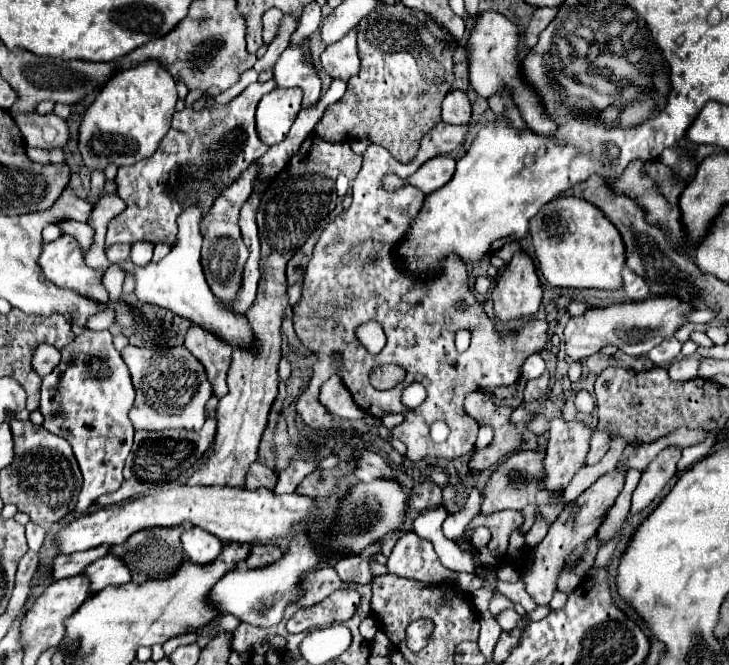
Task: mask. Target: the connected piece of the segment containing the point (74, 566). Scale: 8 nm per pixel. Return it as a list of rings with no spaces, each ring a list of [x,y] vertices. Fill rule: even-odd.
[[[100,545],[88,551],[80,551],[80,553],[72,553],[72,555],[58,555],[54,559],[54,567],[52,567],[52,579],[66,579],[66,577],[74,577],[80,575],[84,571],[84,567],[88,567],[92,561],[108,555],[110,545]]]

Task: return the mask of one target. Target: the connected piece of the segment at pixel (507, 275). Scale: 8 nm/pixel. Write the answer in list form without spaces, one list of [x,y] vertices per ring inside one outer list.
[[[516,251],[500,273],[496,287],[492,289],[492,301],[494,313],[502,323],[536,315],[542,301],[542,287],[534,261],[524,251]]]

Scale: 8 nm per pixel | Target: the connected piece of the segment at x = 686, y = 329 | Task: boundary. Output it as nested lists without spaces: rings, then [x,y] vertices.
[[[686,323],[686,325],[682,325],[682,327],[678,329],[675,338],[678,339],[683,344],[690,339],[690,336],[693,332],[698,331],[706,333],[707,329],[708,324]]]

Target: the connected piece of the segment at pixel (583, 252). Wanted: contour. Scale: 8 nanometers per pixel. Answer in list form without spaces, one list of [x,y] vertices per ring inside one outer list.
[[[560,197],[546,203],[538,215],[532,217],[530,235],[540,271],[550,285],[604,291],[616,291],[622,287],[620,271],[626,259],[622,237],[592,203],[578,197]]]

